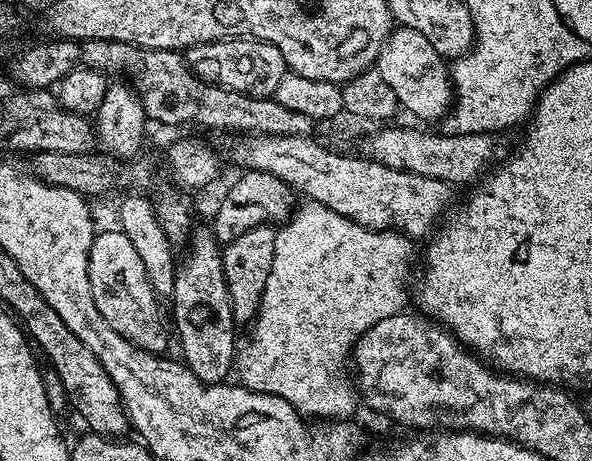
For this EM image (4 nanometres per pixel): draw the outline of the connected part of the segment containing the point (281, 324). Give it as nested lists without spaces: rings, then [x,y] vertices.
[[[321,203],[302,204],[275,233],[273,267],[251,332],[236,351],[235,370],[237,376],[239,372],[240,383],[250,391],[279,396],[305,418],[347,420],[359,407],[358,389],[348,380],[351,378],[349,357],[356,341],[369,329],[406,307],[409,292],[405,290],[405,280],[413,242],[398,229],[369,229]]]

